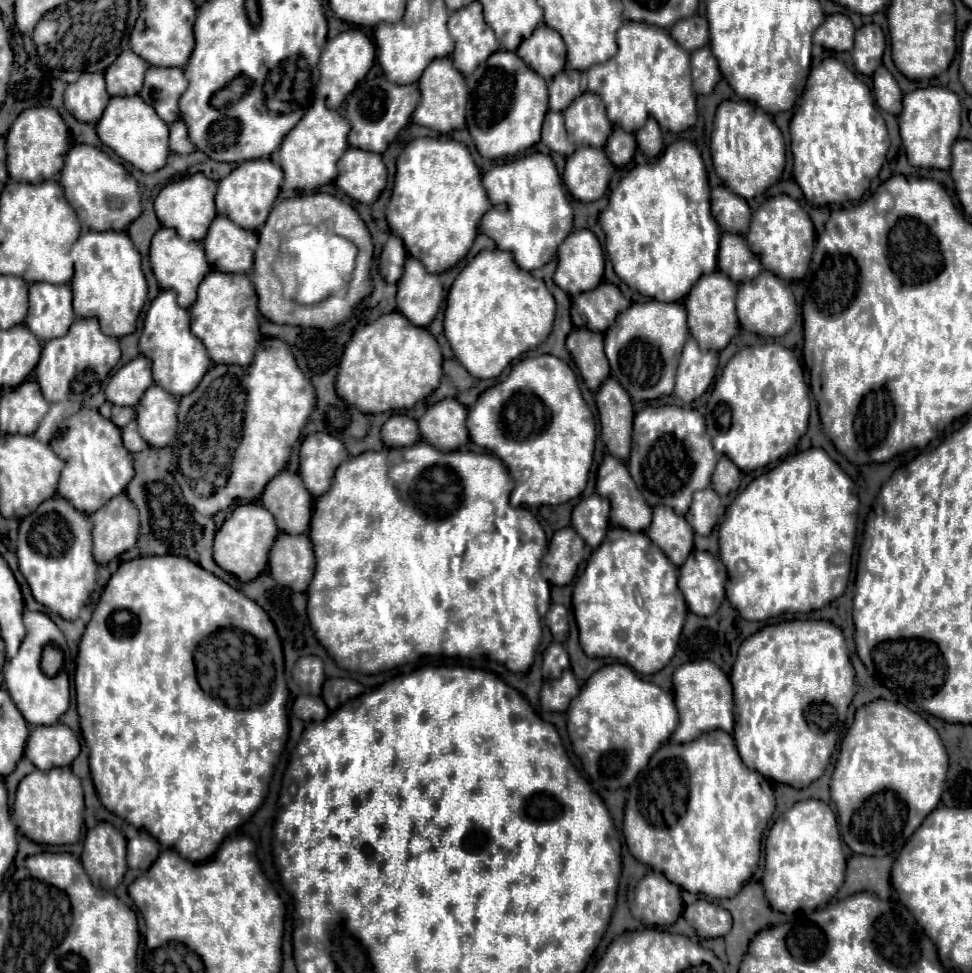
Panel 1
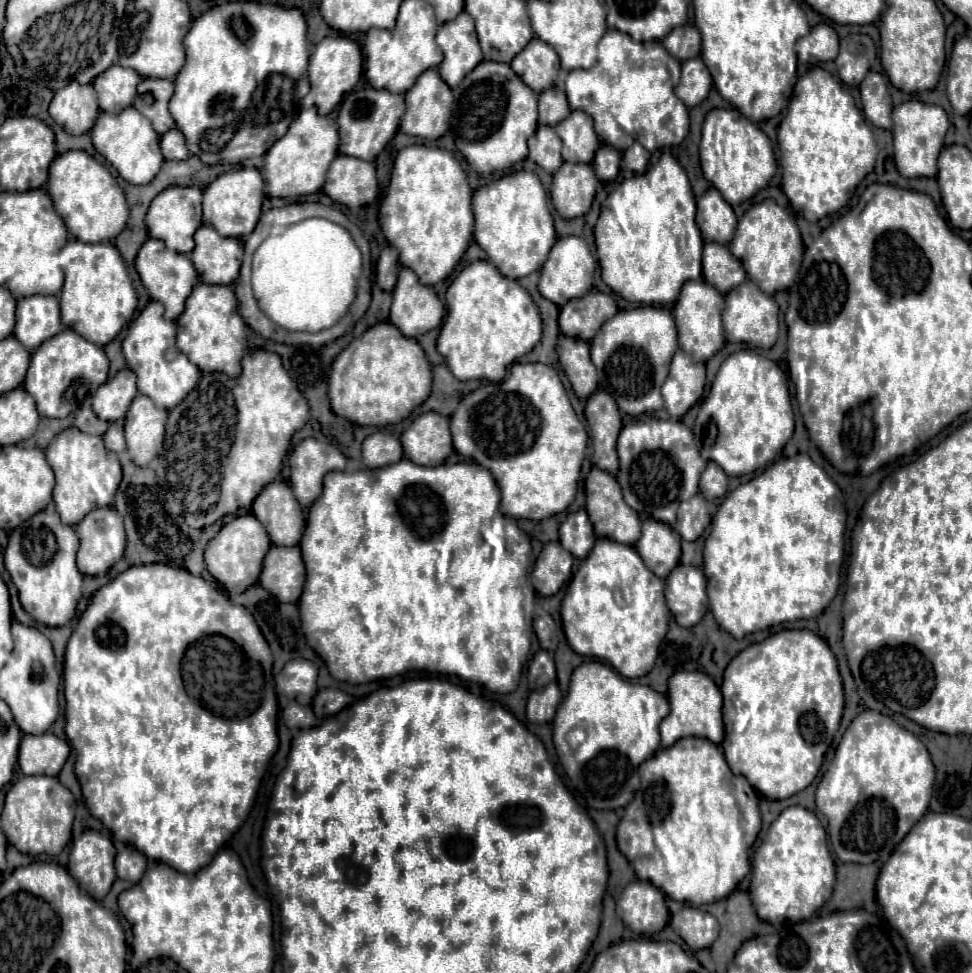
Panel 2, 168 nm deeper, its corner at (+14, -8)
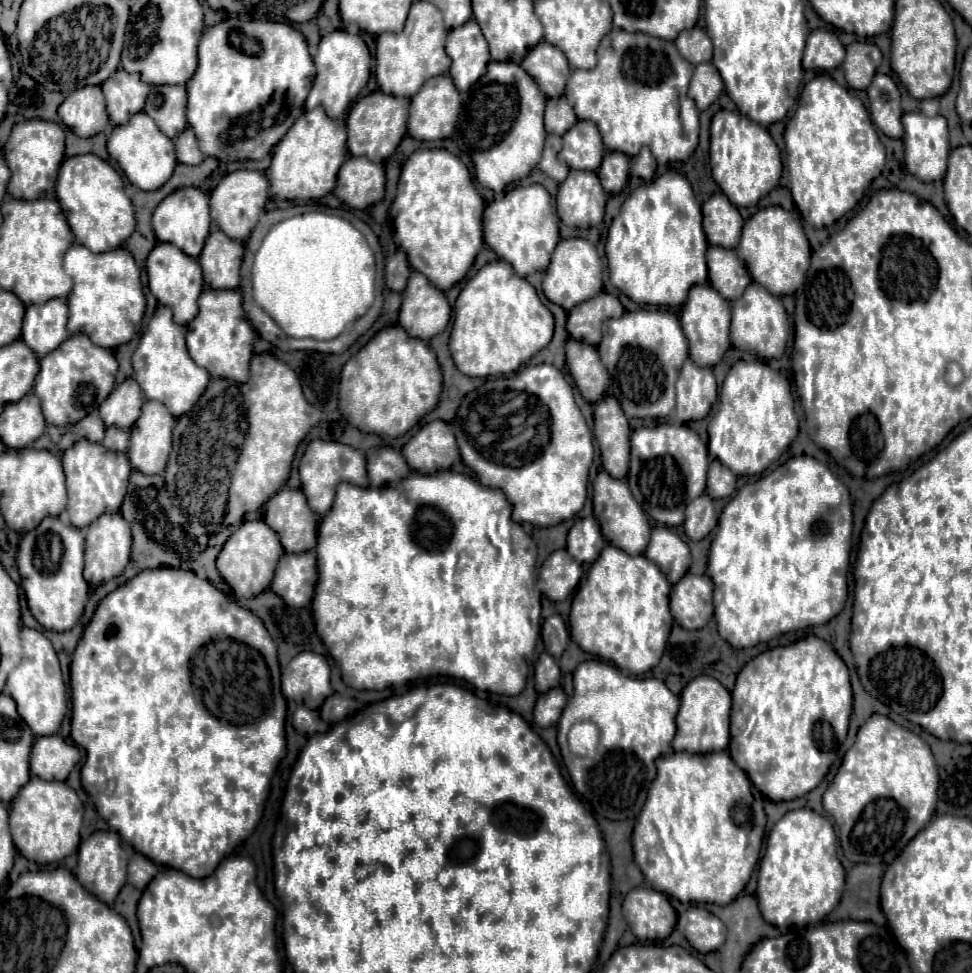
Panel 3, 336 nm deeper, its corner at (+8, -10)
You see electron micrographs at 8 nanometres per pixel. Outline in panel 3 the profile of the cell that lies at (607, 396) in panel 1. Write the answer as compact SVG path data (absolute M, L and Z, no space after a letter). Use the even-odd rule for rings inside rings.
M604 396L594 404L594 436L600 446L604 470L612 474L612 478L626 478L630 428L616 398Z

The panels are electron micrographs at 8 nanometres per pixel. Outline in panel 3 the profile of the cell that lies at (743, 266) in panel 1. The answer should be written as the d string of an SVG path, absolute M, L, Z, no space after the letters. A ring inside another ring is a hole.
M710 246L706 262L708 262L708 280L712 288L718 290L728 300L740 298L740 294L752 282L744 262L740 262L734 250L722 246Z

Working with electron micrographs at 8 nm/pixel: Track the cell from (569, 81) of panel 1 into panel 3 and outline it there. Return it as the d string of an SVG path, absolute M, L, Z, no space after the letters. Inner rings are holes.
M564 96L550 98L546 102L546 114L544 114L544 126L550 134L564 134L564 130L572 128L578 122L572 106Z

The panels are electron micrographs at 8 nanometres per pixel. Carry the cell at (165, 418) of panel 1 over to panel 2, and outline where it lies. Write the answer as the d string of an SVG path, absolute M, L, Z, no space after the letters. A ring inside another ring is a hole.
M138 394L134 398L124 424L128 456L134 464L148 466L160 454L166 420L168 412L156 408L148 396Z

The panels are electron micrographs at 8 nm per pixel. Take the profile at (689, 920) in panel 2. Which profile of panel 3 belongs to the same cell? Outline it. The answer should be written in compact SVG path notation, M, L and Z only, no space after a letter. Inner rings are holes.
M698 906L686 910L678 918L676 928L702 954L714 952L716 948L720 948L726 938L724 922L718 916L714 916L712 912L708 912L706 908L698 908Z

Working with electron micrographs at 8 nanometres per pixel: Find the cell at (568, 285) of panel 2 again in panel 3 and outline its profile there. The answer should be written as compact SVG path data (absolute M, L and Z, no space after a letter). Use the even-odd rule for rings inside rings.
M584 238L560 240L554 254L552 254L552 262L546 270L542 290L550 302L562 306L564 310L570 310L572 306L586 302L588 298L594 298L596 294L600 294L602 268L600 268L600 256L598 256L596 246Z

